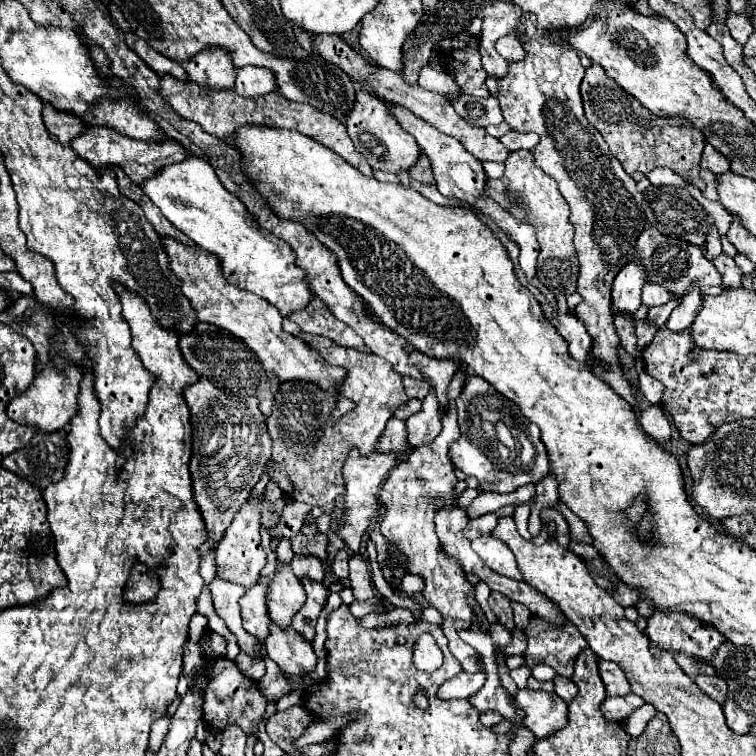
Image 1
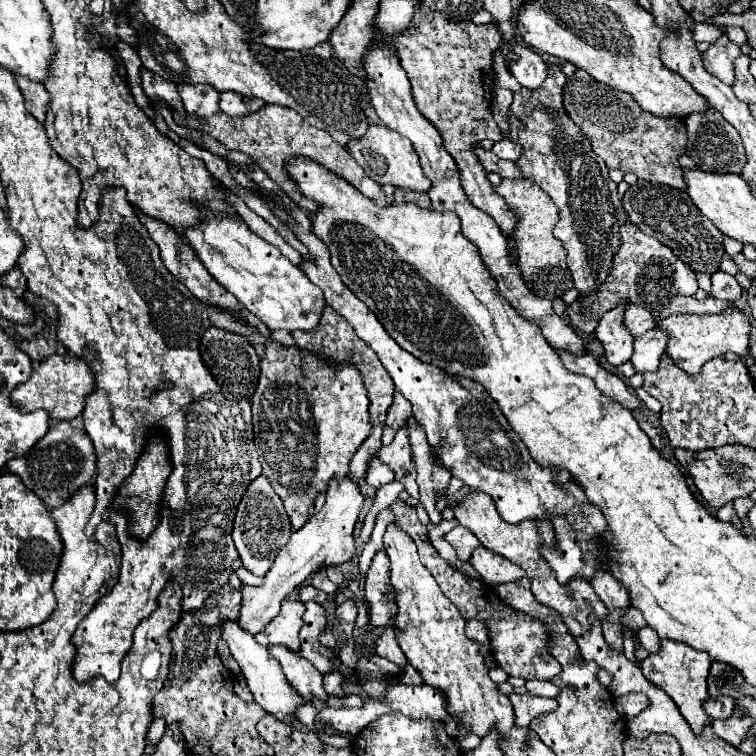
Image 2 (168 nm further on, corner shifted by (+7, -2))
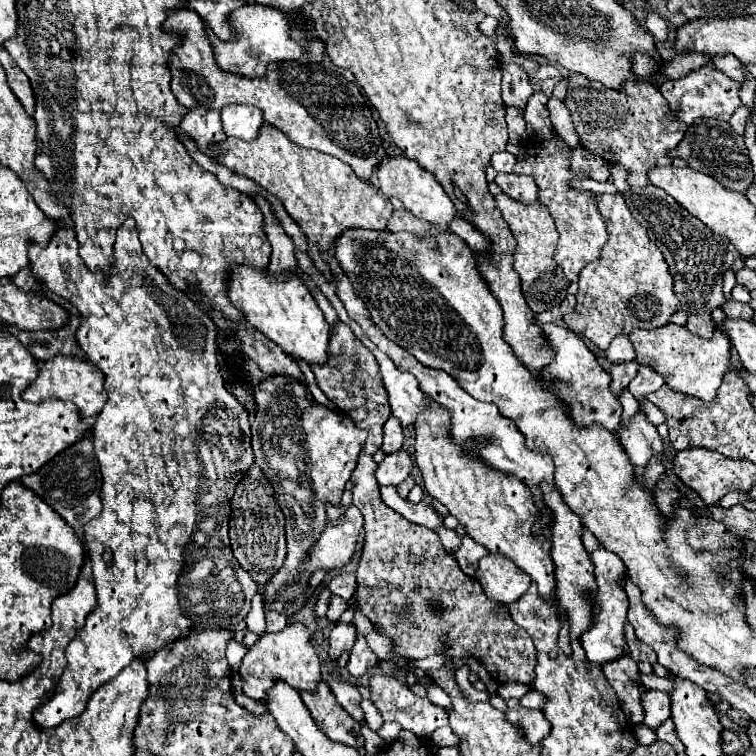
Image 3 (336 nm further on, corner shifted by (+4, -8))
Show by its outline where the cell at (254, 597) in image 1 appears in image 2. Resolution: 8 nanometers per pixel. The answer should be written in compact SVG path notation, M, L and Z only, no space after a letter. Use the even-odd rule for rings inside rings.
M346 477L340 481L330 481L324 507L316 515L312 515L300 531L294 531L290 535L288 545L280 551L280 557L276 557L272 569L266 573L264 585L242 587L242 611L240 611L242 629L248 629L250 633L260 631L272 617L276 617L276 613L280 611L280 603L288 599L292 591L304 585L310 575L314 575L322 567L342 565L352 559L356 549L352 533L362 505L364 499L360 497L360 491L356 489L354 481L346 481Z

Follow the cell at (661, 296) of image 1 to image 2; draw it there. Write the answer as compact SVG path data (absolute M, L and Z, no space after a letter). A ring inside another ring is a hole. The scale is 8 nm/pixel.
M636 305L626 307L624 313L624 327L630 331L632 337L640 337L644 335L648 329L652 329L656 325L656 321L652 319L652 315L648 313L648 309L636 309Z

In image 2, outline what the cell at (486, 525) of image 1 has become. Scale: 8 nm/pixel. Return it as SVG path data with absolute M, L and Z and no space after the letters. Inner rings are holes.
M462 525L454 527L454 529L446 535L446 541L456 549L456 555L458 555L460 561L470 561L472 551L480 545L478 539L476 539L476 535L474 535L470 529L462 527Z

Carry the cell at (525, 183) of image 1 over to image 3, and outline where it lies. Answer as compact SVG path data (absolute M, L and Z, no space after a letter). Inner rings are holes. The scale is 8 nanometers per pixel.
M499 193L495 197L495 201L497 201L497 207L501 209L505 221L509 223L513 237L517 239L515 271L521 277L521 287L523 287L523 295L527 299L527 305L531 307L533 313L541 313L541 311L549 311L549 309L557 307L567 297L567 287L571 285L571 281L563 275L563 271L553 261L557 231L555 231L555 223L551 219L551 213L547 211L547 207L543 207L541 201L519 203L503 193Z

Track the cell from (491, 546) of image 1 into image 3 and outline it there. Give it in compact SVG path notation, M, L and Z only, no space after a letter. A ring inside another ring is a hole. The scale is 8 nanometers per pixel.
M487 555L475 573L485 595L499 603L517 601L531 585L531 577L503 555Z

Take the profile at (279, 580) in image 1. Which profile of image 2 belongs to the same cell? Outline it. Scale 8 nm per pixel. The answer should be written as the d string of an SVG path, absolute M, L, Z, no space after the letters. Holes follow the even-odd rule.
M288 599L288 601L284 601L280 613L260 633L256 633L254 639L260 645L266 645L266 647L270 647L270 645L284 645L292 653L300 655L298 631L304 625L302 615L304 615L304 603Z

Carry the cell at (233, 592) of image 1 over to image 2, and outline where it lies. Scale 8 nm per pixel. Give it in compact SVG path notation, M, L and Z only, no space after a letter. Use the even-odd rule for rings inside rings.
M232 621L224 623L222 639L226 639L232 657L234 657L236 663L240 665L242 675L246 677L248 689L250 689L252 695L254 695L254 701L256 701L266 713L274 715L278 721L284 721L284 723L294 723L294 721L298 721L298 715L296 715L296 713L298 713L298 707L304 705L304 699L302 699L300 693L296 693L296 689L292 689L292 685L288 683L288 679L286 679L284 673L282 673L280 663L268 653L268 649L266 649L264 645L256 643L250 633L246 633L244 629L240 629L240 627L238 627L236 623L232 623Z

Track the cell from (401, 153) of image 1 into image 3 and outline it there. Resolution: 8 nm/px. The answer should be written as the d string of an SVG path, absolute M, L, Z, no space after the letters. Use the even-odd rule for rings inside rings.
M395 155L395 157L383 159L375 169L373 177L377 179L379 189L387 197L401 199L407 211L411 211L415 217L431 221L435 231L449 229L449 221L455 215L455 205L449 199L449 195L443 191L443 187L439 187L439 181L431 175L431 171L427 171L425 167L419 167L419 163L415 163L413 159L407 159L405 155Z

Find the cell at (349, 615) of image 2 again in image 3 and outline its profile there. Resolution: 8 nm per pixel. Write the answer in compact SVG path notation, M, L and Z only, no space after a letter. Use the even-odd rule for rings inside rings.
M335 623L335 627L329 633L329 655L331 659L337 659L341 651L351 649L357 641L357 629L353 623Z

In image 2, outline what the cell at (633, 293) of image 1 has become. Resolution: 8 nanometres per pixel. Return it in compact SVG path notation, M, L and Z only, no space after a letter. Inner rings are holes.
M620 305L620 309L612 309L612 311L604 313L604 317L600 319L600 325L594 333L606 351L606 361L614 367L630 361L630 357L632 357L634 339L628 337L628 329L624 329L624 325L622 325L624 309L626 307Z

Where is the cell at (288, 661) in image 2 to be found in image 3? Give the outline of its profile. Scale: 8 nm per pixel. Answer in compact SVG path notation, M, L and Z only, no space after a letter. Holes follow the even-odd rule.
M319 683L319 687L315 687L315 695L311 695L311 691L299 691L299 695L303 697L303 703L311 711L319 727L333 741L339 741L357 749L365 745L365 737L361 735L361 725L355 719L351 719L343 711L343 707L339 707L327 683Z

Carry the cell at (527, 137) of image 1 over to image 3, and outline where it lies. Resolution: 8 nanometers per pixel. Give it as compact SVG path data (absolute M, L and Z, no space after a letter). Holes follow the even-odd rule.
M501 151L501 153L495 153L491 157L491 165L499 173L511 173L513 167L515 167L515 157L511 153L507 153L507 151Z

